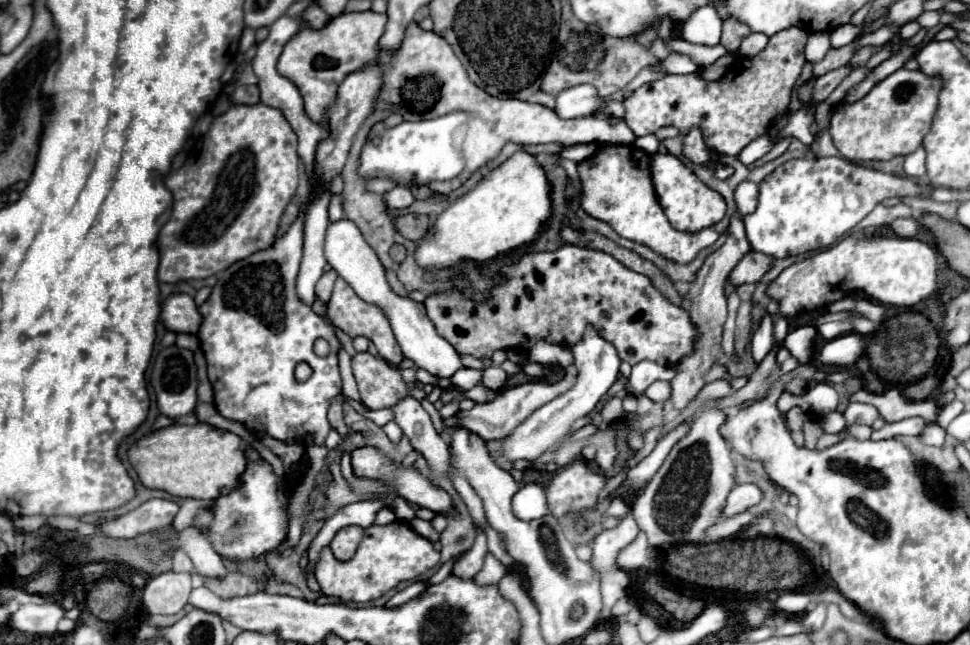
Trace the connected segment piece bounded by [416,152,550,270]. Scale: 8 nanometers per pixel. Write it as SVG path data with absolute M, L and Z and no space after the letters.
M516 152L512 158L508 158L500 168L486 172L484 180L480 180L470 192L454 200L446 212L442 212L436 220L436 224L430 228L428 236L418 242L416 250L416 262L424 270L432 268L446 268L462 258L470 258L474 262L486 262L490 258L496 258L500 254L508 254L510 250L530 244L534 238L540 236L544 222L550 218L550 186L546 180L544 170L536 164L534 156L526 152Z

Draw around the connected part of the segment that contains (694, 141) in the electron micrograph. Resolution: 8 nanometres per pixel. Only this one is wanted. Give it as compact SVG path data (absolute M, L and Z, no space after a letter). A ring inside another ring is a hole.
M692 130L684 136L684 156L696 164L708 164L712 152L704 146L704 138L700 130Z

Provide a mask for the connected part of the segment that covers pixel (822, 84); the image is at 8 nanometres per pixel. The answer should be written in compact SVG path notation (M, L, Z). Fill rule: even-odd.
M842 66L838 70L832 70L820 78L816 78L816 86L814 86L814 96L812 96L812 102L820 102L820 100L826 100L832 90L850 74L852 70L848 66Z

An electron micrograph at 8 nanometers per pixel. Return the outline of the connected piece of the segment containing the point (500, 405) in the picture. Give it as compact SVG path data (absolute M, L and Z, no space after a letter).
M570 365L570 368L564 369L564 372L566 375L560 382L554 382L554 384L548 384L548 382L526 382L526 384L516 386L516 388L506 388L506 390L502 390L496 396L494 402L490 402L490 404L476 404L472 410L458 410L452 418L442 418L442 422L448 428L454 428L454 426L466 428L466 430L478 434L482 440L502 440L520 422L524 422L534 410L538 410L546 402L558 398L560 394L564 394L566 390L570 390L575 385L577 378L575 366Z

